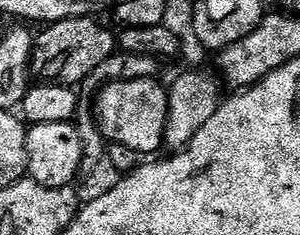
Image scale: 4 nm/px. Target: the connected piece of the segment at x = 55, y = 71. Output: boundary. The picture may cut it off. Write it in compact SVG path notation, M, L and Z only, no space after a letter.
M94 17L66 18L52 22L37 34L37 45L31 53L32 79L49 86L78 87L111 54L116 53L117 38Z

